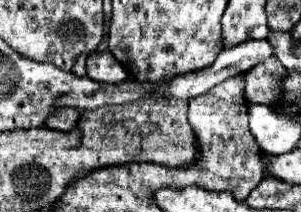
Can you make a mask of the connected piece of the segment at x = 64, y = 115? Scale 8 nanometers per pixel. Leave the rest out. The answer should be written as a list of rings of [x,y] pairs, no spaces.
[[[63,107],[57,109],[49,119],[47,119],[47,127],[55,129],[55,131],[71,131],[71,127],[75,127],[75,123],[79,121],[79,111],[71,109],[71,107]]]

